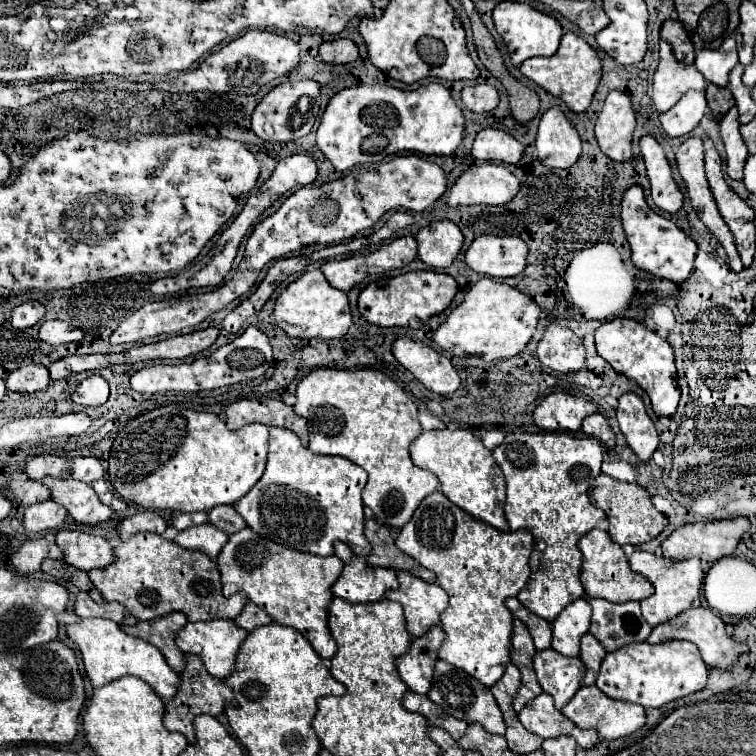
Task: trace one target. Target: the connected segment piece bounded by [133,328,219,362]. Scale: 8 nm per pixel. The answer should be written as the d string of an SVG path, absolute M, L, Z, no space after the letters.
M205 328L197 330L185 336L173 336L159 340L155 344L145 344L133 348L133 362L151 362L157 358L167 360L183 360L189 356L195 356L207 348L213 346L213 342L219 336L219 328Z

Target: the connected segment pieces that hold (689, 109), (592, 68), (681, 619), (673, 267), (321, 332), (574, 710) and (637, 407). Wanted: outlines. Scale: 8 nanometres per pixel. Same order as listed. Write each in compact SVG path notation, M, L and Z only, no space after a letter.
M705 90L687 92L671 110L661 114L661 124L663 124L665 134L671 138L689 134L703 118L705 108L707 108Z
M575 32L563 34L561 46L553 56L549 56L549 58L541 58L541 56L529 58L521 64L523 76L527 76L535 84L543 86L553 96L561 98L575 112L585 112L587 106L591 104L593 94L597 90L597 84L601 80L601 68L603 66L601 66L601 60L599 60L597 52Z
M703 606L701 608L691 608L683 614L679 614L677 618L671 618L671 622L663 622L663 624L655 626L651 636L647 638L649 644L661 644L661 642L667 642L667 640L689 640L689 642L693 642L699 648L705 664L711 666L711 668L715 668L715 666L731 668L735 664L735 660L739 658L739 654L749 652L747 644L735 642L725 632L725 622L715 612L711 612L709 608L703 608Z
M639 184L631 186L625 194L623 194L623 202L621 202L621 220L623 220L623 228L631 246L631 260L637 268L647 270L655 276L667 278L671 282L683 282L689 278L691 270L693 270L693 260L697 254L697 244L683 232L679 230L671 220L655 214L643 196L643 188Z
M309 270L291 282L277 298L273 316L277 326L293 338L341 338L353 324L347 294L333 288L321 270Z
M595 684L581 686L571 702L561 710L571 722L575 722L579 728L595 728L603 740L615 740L633 734L645 724L645 708L639 704L627 704L619 700L607 698Z
M623 394L619 398L617 420L629 448L639 456L639 460L651 460L653 452L659 446L659 434L645 410L643 400L637 394Z

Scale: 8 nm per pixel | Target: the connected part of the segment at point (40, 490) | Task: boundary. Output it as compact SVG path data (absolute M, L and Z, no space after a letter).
M35 480L9 482L7 490L11 490L15 500L19 500L19 504L23 504L23 506L29 506L35 502L45 502L51 498L51 492L41 482L35 482Z

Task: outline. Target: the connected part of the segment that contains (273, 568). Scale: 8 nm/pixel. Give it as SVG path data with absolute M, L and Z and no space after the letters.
M243 528L229 536L229 542L219 552L217 568L221 572L225 598L239 590L245 592L253 604L273 618L273 622L301 632L321 658L335 656L337 644L327 628L327 604L333 600L331 584L335 584L343 568L343 562L335 554L323 558L295 552L261 538L251 528Z

